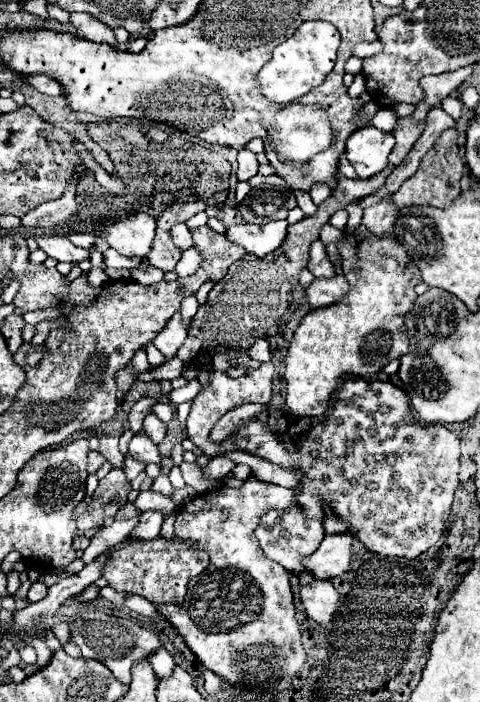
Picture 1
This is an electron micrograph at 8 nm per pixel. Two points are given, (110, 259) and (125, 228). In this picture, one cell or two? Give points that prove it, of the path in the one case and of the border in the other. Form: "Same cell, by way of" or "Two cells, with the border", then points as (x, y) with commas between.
Two cells, with the border (110, 247), (127, 258), (141, 258), (144, 262)

